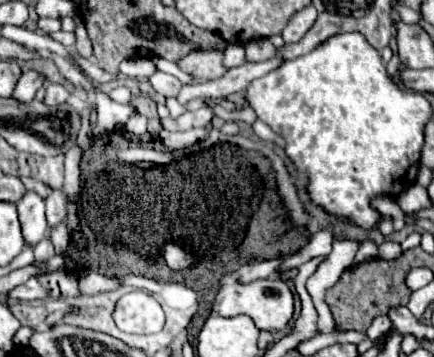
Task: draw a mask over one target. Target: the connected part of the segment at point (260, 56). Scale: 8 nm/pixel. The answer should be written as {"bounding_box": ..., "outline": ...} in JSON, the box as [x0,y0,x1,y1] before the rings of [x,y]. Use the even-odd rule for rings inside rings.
{"bounding_box":[246,40,276,62],"outline":[[[258,40],[258,42],[250,42],[250,46],[246,46],[246,58],[250,62],[262,62],[262,60],[270,60],[276,56],[276,48],[272,46],[270,40]]]}

